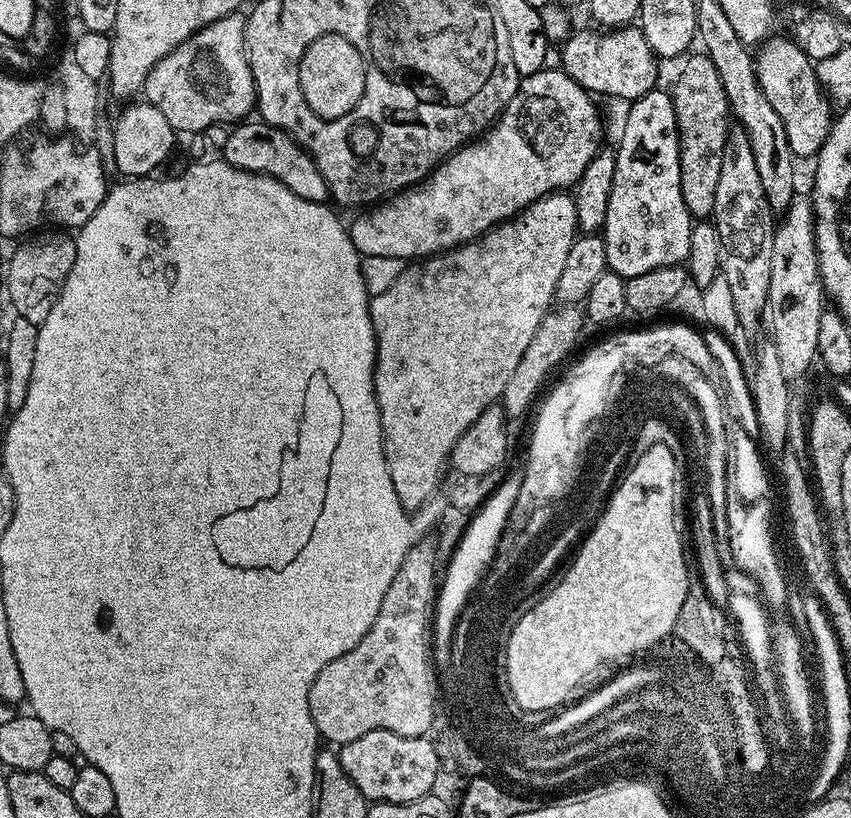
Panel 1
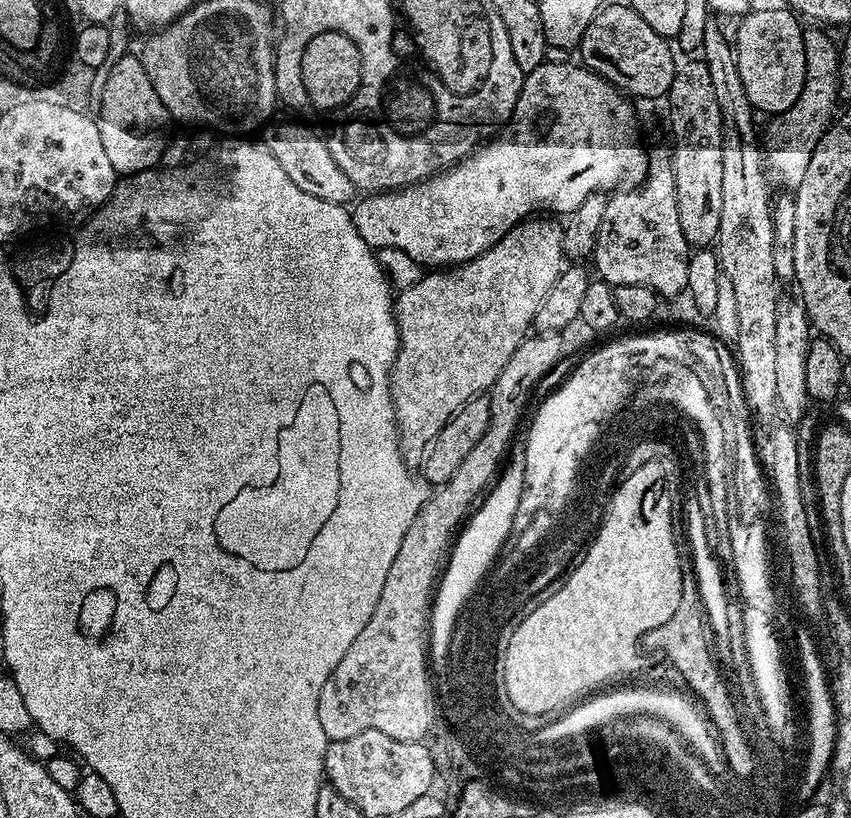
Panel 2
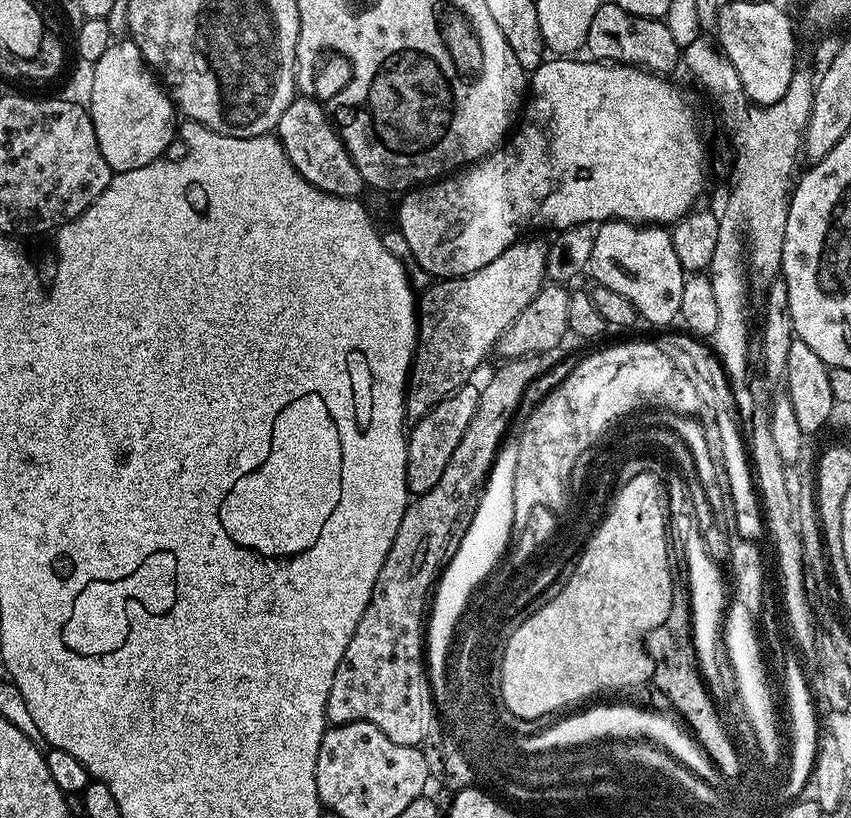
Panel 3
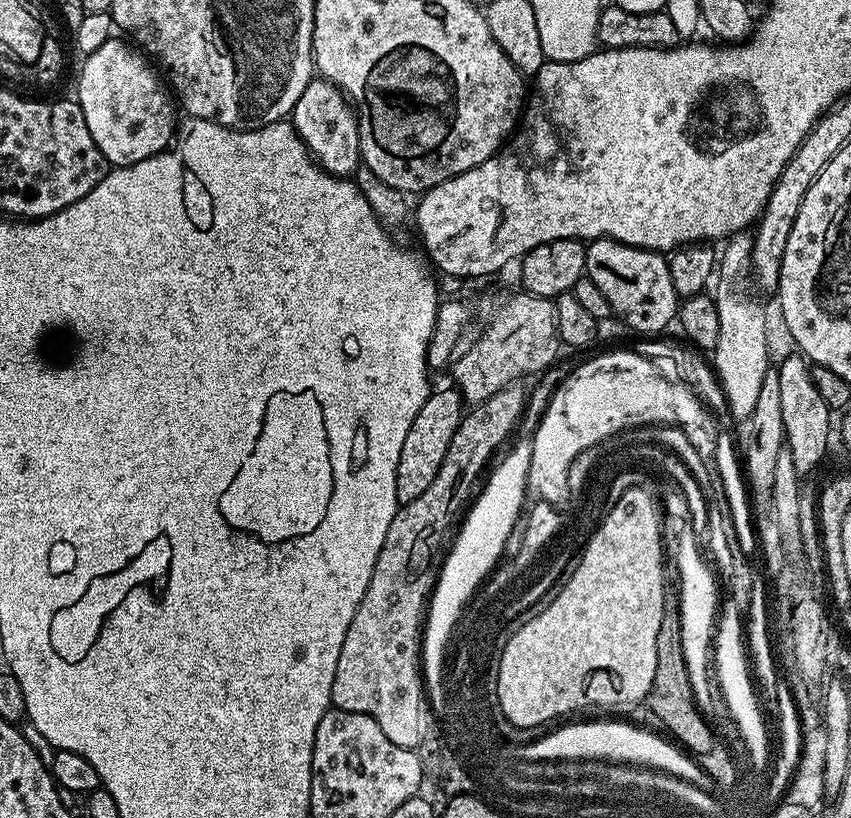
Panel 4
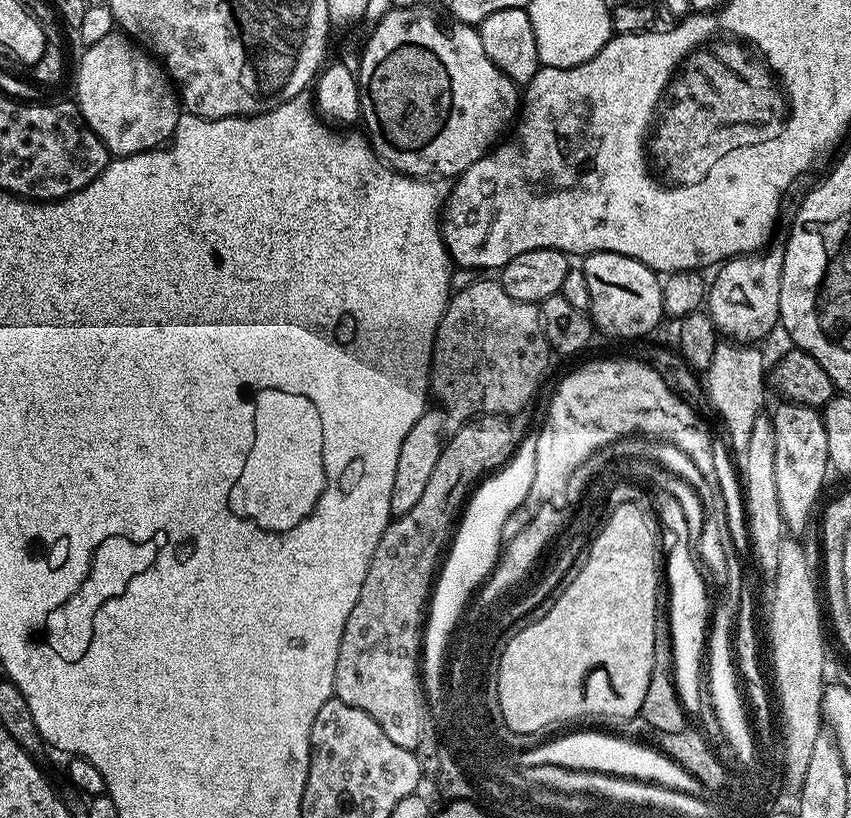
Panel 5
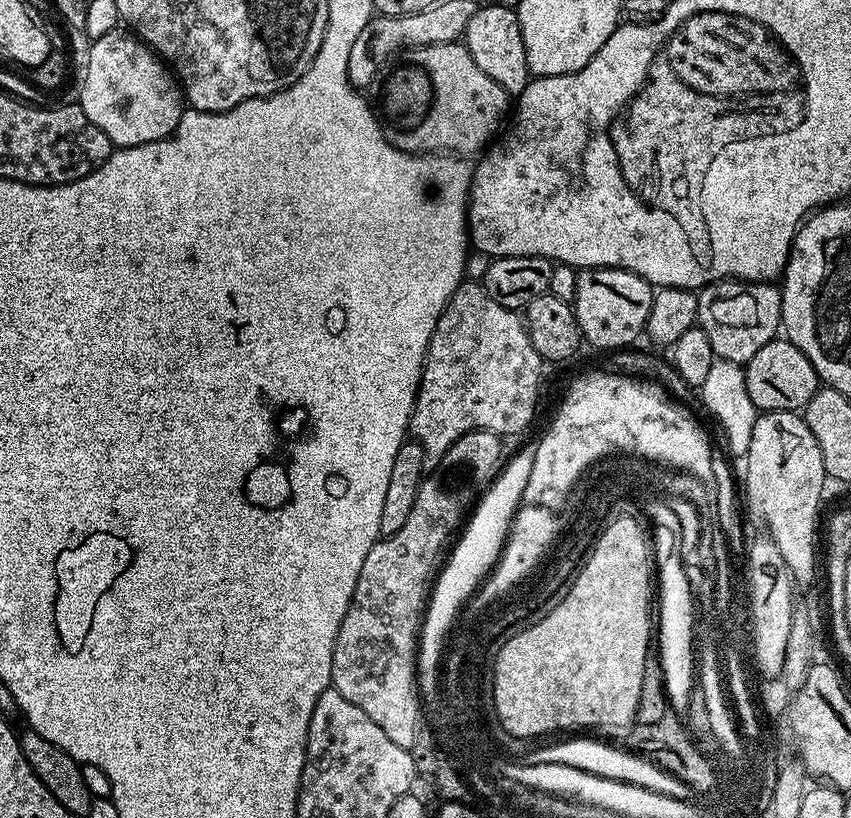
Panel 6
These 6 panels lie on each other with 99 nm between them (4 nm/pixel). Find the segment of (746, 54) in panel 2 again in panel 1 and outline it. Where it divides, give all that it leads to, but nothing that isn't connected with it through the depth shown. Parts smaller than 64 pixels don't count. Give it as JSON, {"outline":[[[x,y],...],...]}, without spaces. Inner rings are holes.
{"outline":[[[769,35],[755,53],[757,80],[767,101],[774,106],[775,113],[785,126],[789,150],[793,157],[815,157],[826,142],[828,132],[832,129],[834,108],[829,97],[822,91],[816,80],[816,69],[813,61],[787,35]],[[760,52],[760,53],[759,53]],[[833,110],[833,112],[832,112]]]}

